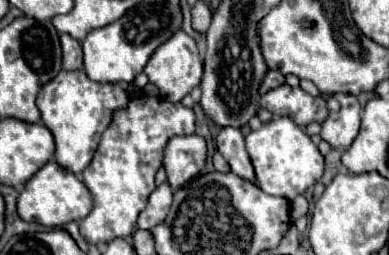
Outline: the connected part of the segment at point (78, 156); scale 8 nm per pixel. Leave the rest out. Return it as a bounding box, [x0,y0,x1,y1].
[37,71,129,175]

